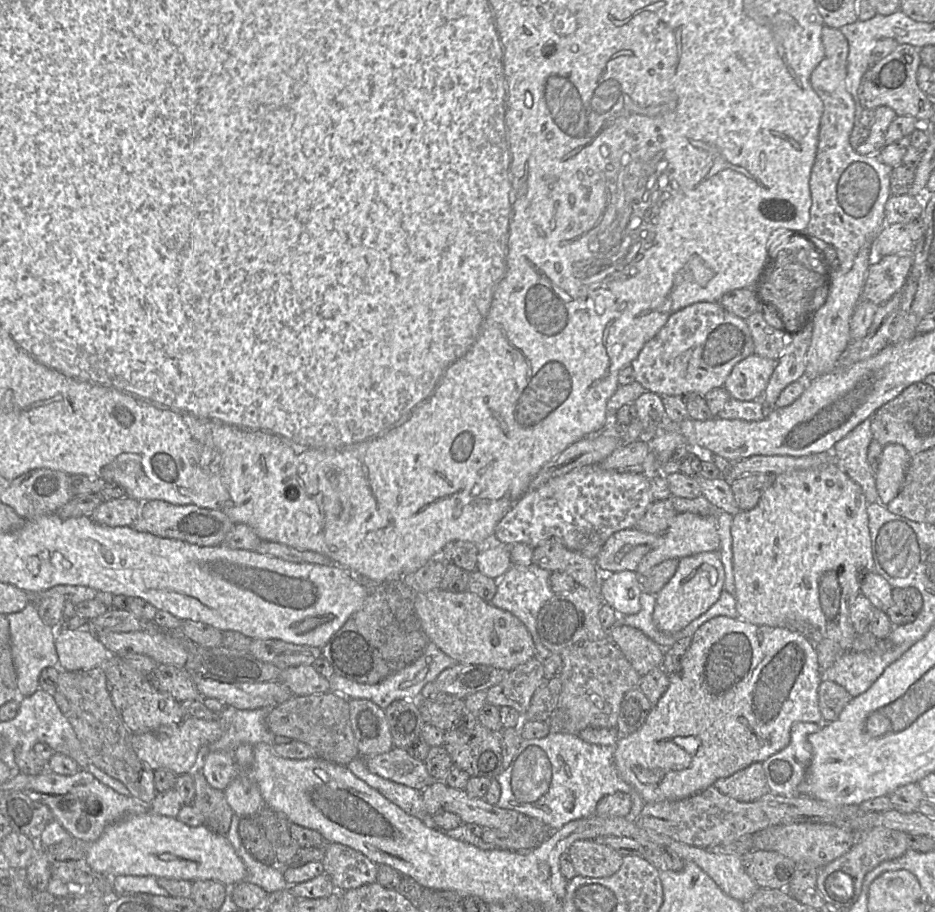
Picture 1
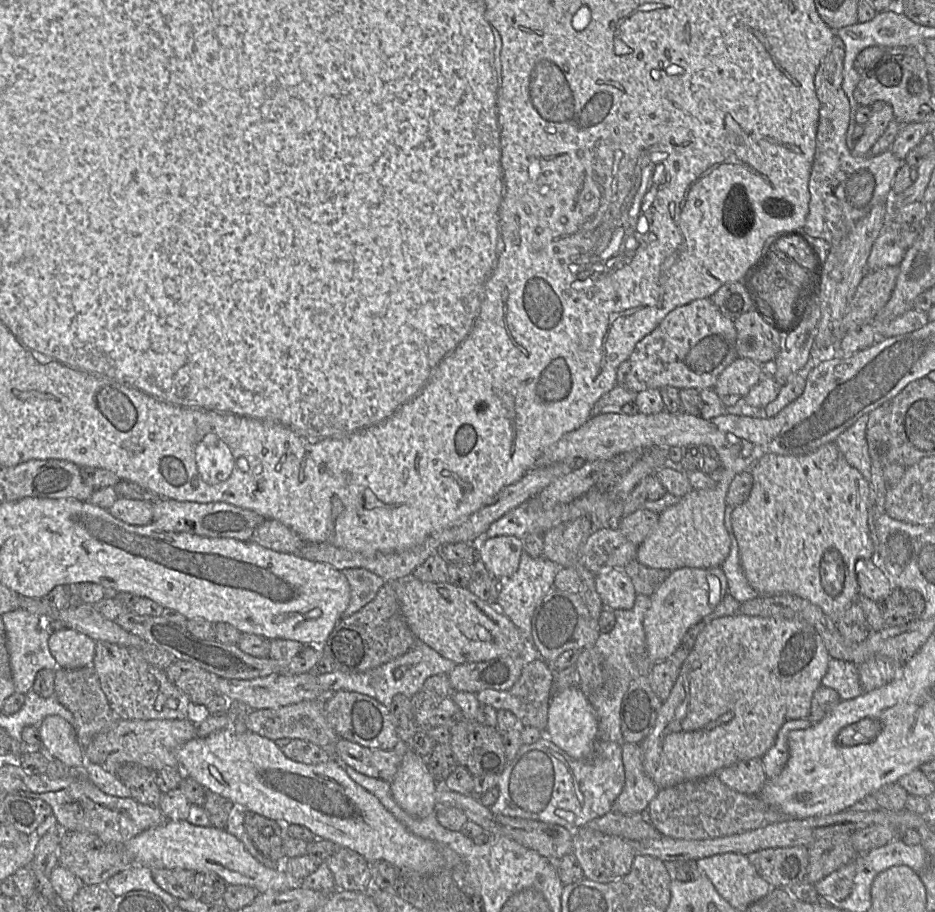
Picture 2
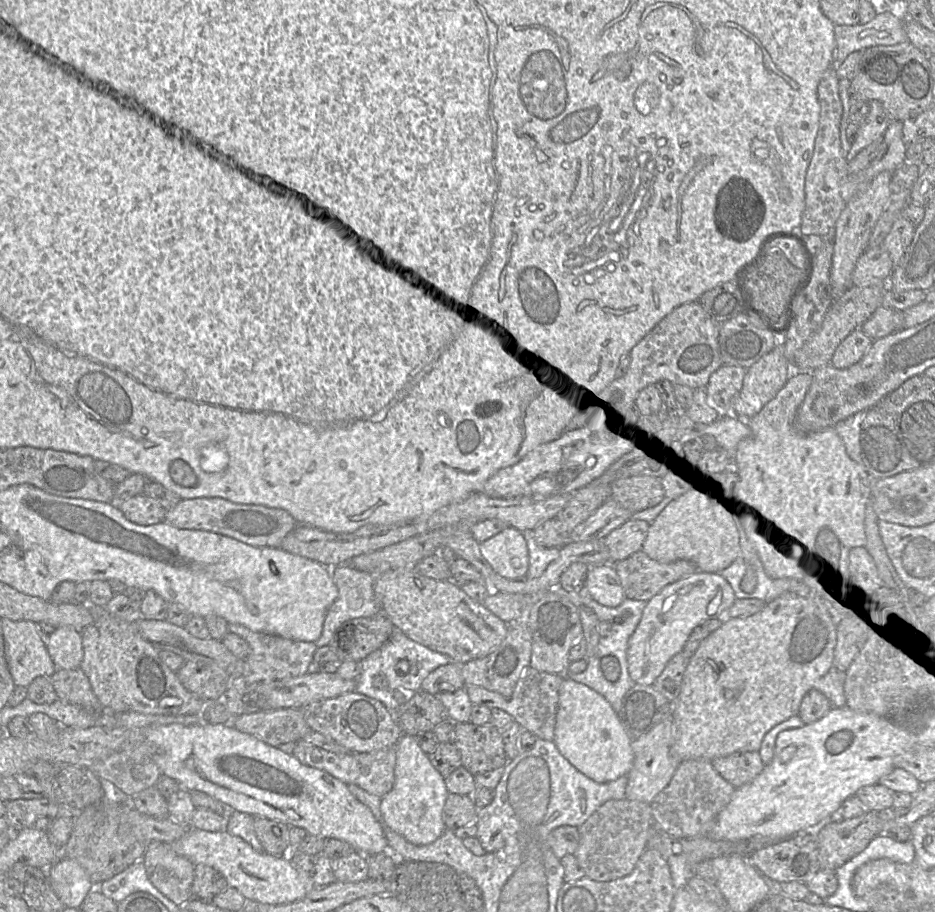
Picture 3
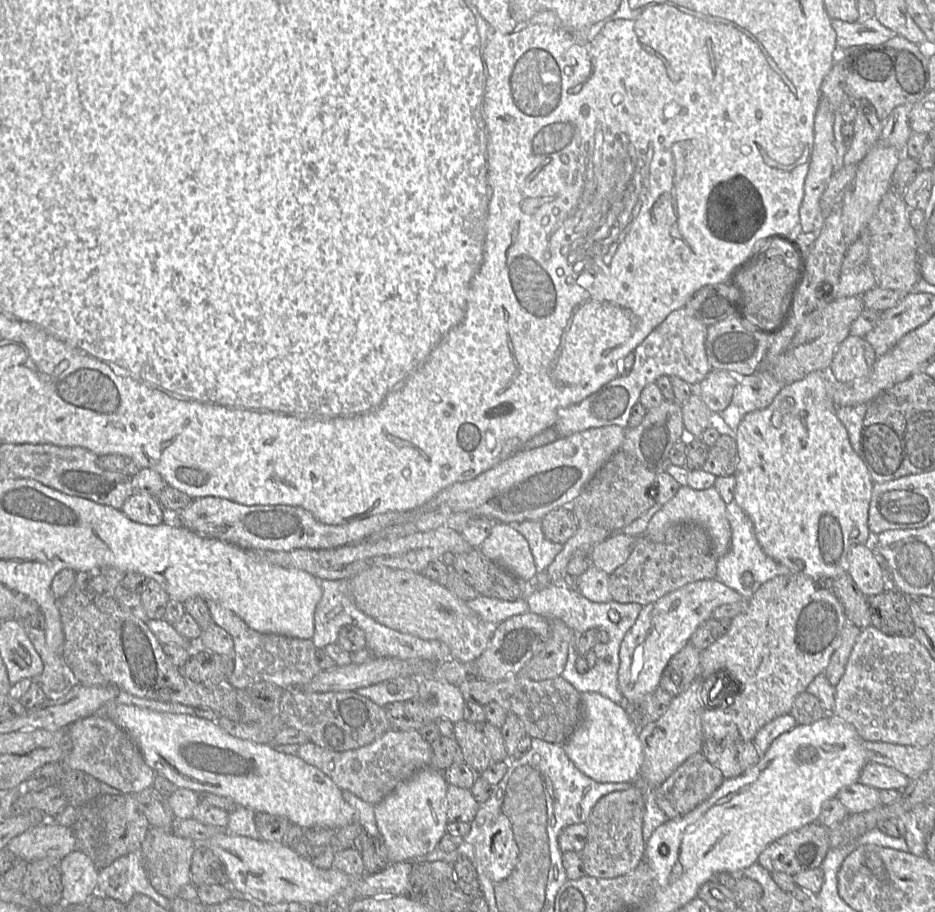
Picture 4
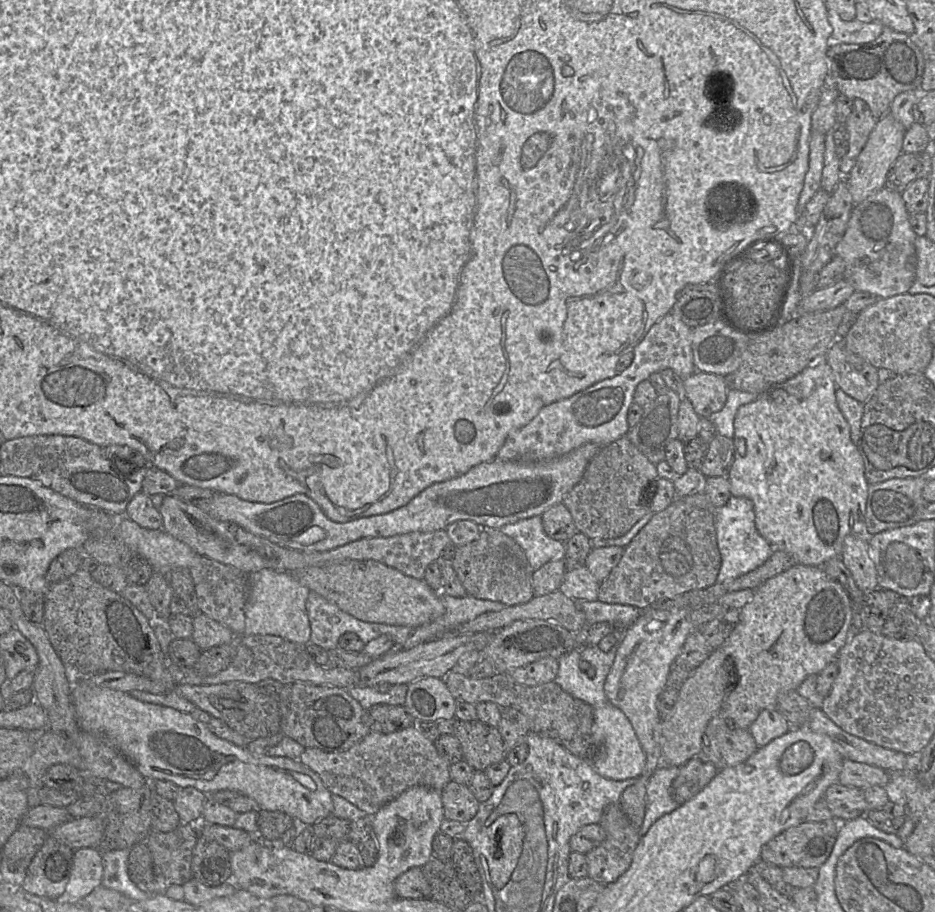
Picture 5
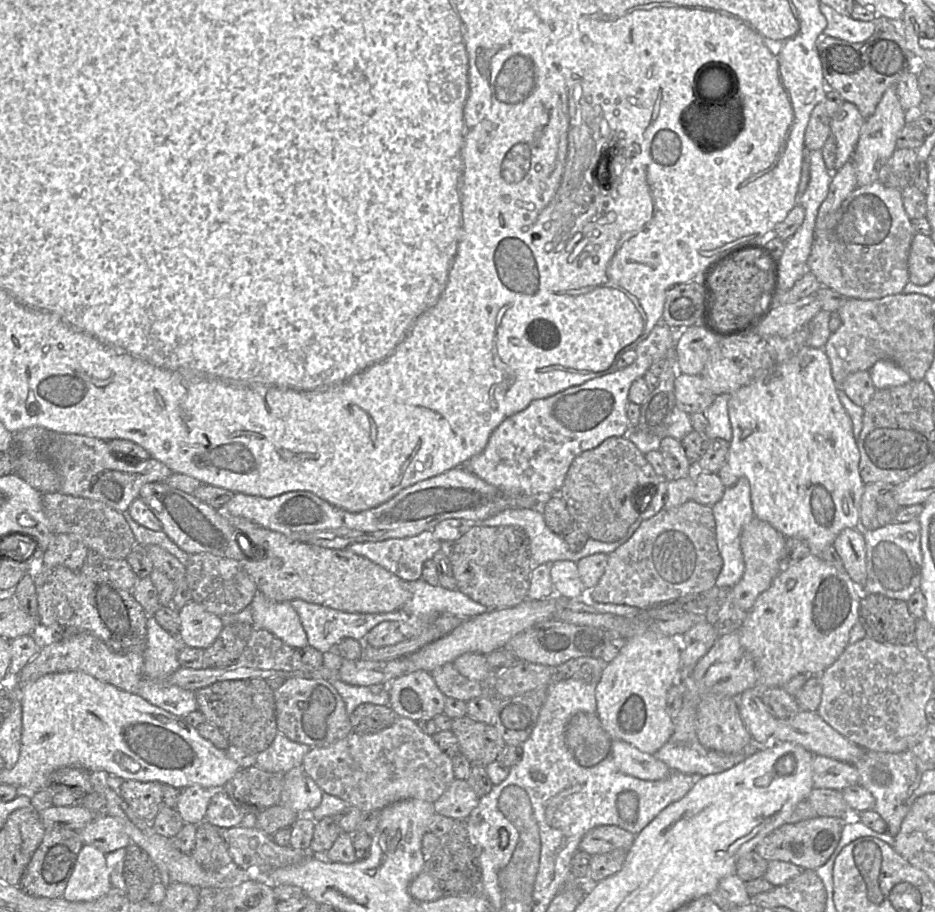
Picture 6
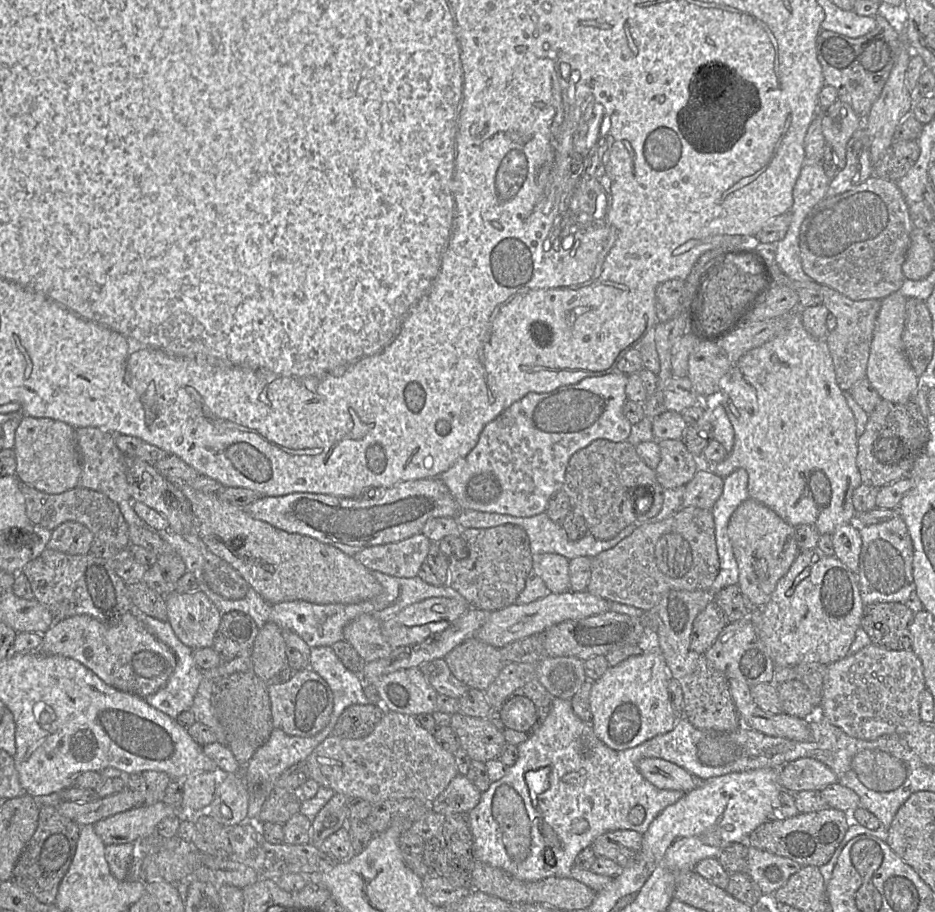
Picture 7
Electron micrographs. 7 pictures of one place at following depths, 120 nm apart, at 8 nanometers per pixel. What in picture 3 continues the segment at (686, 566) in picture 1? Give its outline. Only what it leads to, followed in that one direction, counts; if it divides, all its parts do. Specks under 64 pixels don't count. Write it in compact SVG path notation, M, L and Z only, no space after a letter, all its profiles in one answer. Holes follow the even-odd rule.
M696 573L665 586L647 601L639 624L628 640L627 663L631 679L636 684L653 685L668 661L683 650L693 629L706 619L724 619L726 610L736 600L732 587L719 573Z

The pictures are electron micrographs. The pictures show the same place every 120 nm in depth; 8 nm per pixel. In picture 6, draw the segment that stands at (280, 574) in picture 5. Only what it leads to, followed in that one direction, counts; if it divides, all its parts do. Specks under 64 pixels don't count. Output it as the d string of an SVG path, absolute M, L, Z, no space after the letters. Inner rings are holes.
M257 592L250 607L253 630L267 630L293 648L308 646L306 632L290 602L272 602Z

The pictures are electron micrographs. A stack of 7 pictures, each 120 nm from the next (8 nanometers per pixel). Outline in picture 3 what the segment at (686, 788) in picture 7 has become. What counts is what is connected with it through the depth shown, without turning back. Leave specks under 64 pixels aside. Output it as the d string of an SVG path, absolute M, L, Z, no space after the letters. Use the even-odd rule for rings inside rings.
M564 677L559 688L554 743L578 771L598 783L627 776L634 763L632 739L618 713L598 692L585 684Z

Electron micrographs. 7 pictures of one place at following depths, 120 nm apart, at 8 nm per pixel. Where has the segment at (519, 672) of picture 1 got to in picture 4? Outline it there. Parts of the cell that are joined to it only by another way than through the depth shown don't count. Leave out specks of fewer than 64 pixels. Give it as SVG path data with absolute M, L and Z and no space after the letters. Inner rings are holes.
M519 674L496 682L478 678L465 681L458 687L467 702L475 702L483 706L495 702L507 713L517 715L523 722L526 735L532 738L564 745L581 723L581 693L561 675L543 681L534 681Z

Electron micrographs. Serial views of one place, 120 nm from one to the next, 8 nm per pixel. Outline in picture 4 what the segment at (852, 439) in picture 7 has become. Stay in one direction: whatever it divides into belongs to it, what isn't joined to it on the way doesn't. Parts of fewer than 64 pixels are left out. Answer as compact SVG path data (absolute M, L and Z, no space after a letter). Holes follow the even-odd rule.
M816 370L801 380L784 385L766 408L747 413L734 432L737 445L737 464L735 472L734 501L748 515L753 523L754 533L763 551L776 562L789 568L794 573L801 573L815 580L832 580L848 571L847 555L850 546L875 542L877 535L868 528L868 511L874 483L868 469L851 446L848 432L836 415L837 406L828 393L828 372Z

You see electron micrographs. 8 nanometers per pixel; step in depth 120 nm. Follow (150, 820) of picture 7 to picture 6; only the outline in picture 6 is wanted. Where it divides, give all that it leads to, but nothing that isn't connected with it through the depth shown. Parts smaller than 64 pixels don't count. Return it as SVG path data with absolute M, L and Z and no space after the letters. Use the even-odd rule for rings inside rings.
M107 813L96 814L96 818L79 831L84 845L91 845L104 854L131 843L122 823Z

